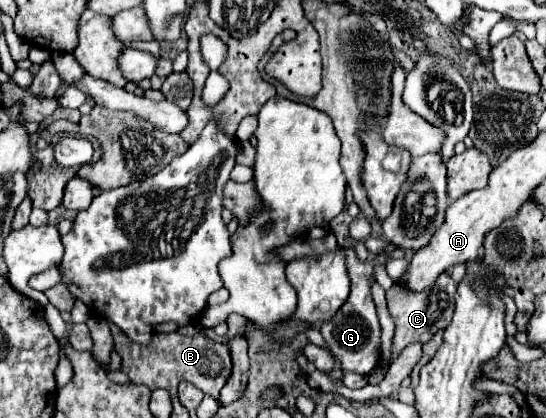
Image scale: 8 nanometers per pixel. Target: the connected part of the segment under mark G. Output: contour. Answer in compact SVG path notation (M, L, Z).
M342 246L342 250L346 256L346 268L348 268L348 278L350 278L350 296L344 302L344 306L336 312L336 316L320 328L320 332L322 332L324 340L328 342L330 350L340 360L342 368L346 368L350 372L358 372L358 374L370 374L378 362L376 350L380 346L380 324L378 324L378 316L376 316L376 306L370 296L370 284L374 280L372 270L376 264L386 264L388 256L380 256L376 260L372 260L372 264L370 264L370 262L360 262L356 258L354 246Z

